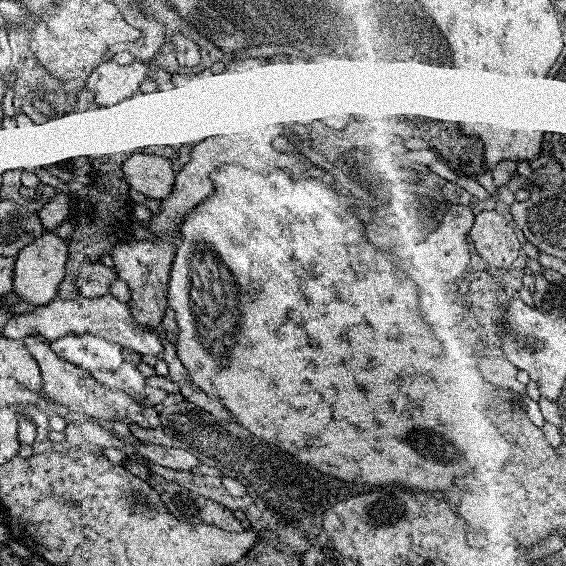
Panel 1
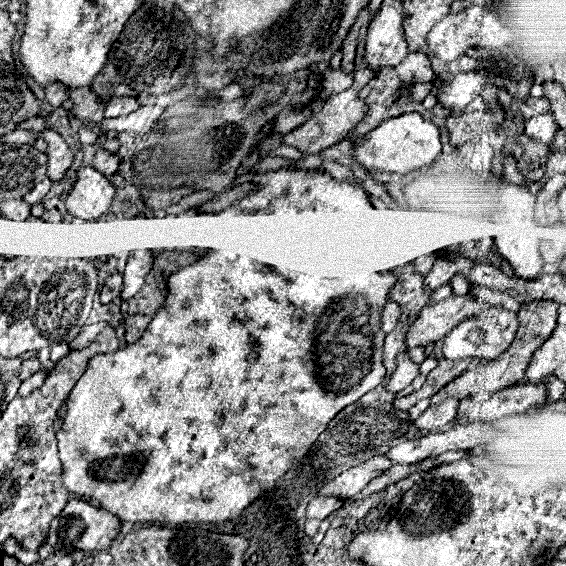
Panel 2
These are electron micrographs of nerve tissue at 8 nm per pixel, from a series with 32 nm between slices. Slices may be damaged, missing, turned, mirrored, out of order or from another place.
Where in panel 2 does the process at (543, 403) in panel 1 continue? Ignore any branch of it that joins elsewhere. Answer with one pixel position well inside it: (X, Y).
(30, 366)

